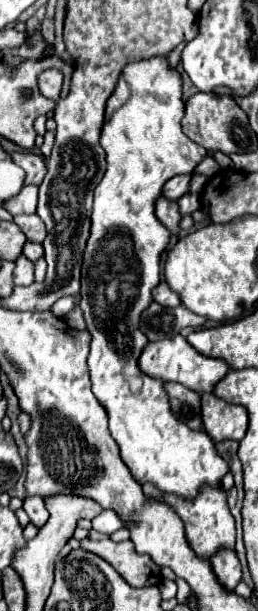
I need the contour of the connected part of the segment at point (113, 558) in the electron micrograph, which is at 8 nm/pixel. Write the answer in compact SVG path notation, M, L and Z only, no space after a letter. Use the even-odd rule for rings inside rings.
M84 538L84 540L80 540L80 546L92 554L98 554L108 564L112 564L114 570L130 586L140 588L140 586L148 586L148 584L160 584L160 578L162 578L160 566L156 566L148 554L138 554L130 540L116 544L110 538L98 540L98 542Z

